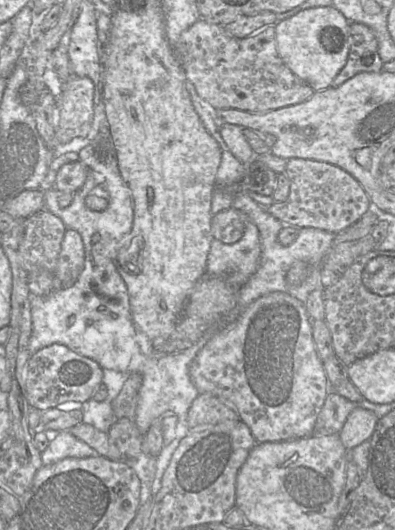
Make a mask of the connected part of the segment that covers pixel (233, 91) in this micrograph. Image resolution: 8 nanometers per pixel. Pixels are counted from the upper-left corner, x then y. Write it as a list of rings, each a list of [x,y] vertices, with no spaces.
[[[199,19],[181,33],[173,45],[173,52],[186,78],[195,86],[197,94],[215,110],[266,112],[302,103],[315,92],[308,83],[298,78],[279,56],[275,26],[268,26],[245,38],[236,38],[226,34],[223,26]]]

